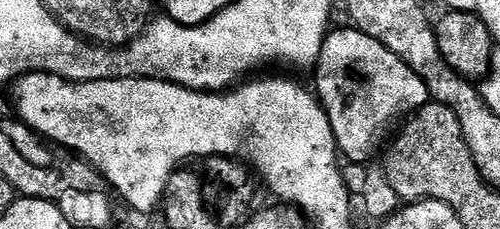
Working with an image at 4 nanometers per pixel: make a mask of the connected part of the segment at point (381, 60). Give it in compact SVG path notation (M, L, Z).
M353 28L327 33L313 74L312 86L332 124L339 155L351 158L354 164L369 163L369 158L387 145L395 127L431 101L424 80L400 56L384 48L380 40L372 40L372 36Z

